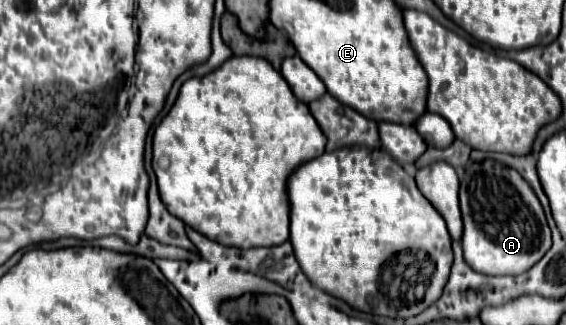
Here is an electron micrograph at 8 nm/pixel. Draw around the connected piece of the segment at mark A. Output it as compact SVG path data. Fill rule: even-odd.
M486 158L464 168L460 180L460 210L464 220L464 258L476 272L522 274L530 270L550 246L550 228L534 190L516 170L496 160Z

